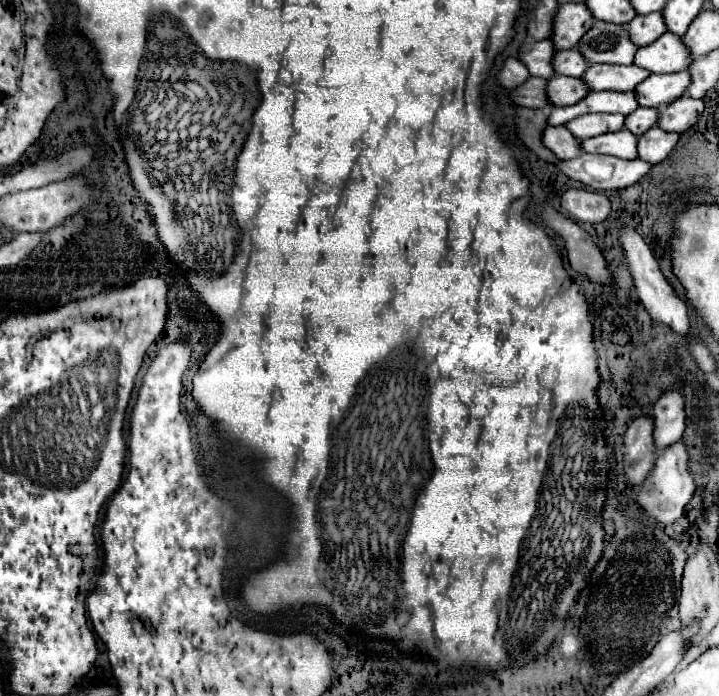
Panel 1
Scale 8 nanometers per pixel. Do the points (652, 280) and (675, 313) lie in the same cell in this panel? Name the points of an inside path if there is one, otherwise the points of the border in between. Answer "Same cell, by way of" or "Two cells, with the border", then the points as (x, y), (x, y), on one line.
Same cell, by way of (660, 289)

